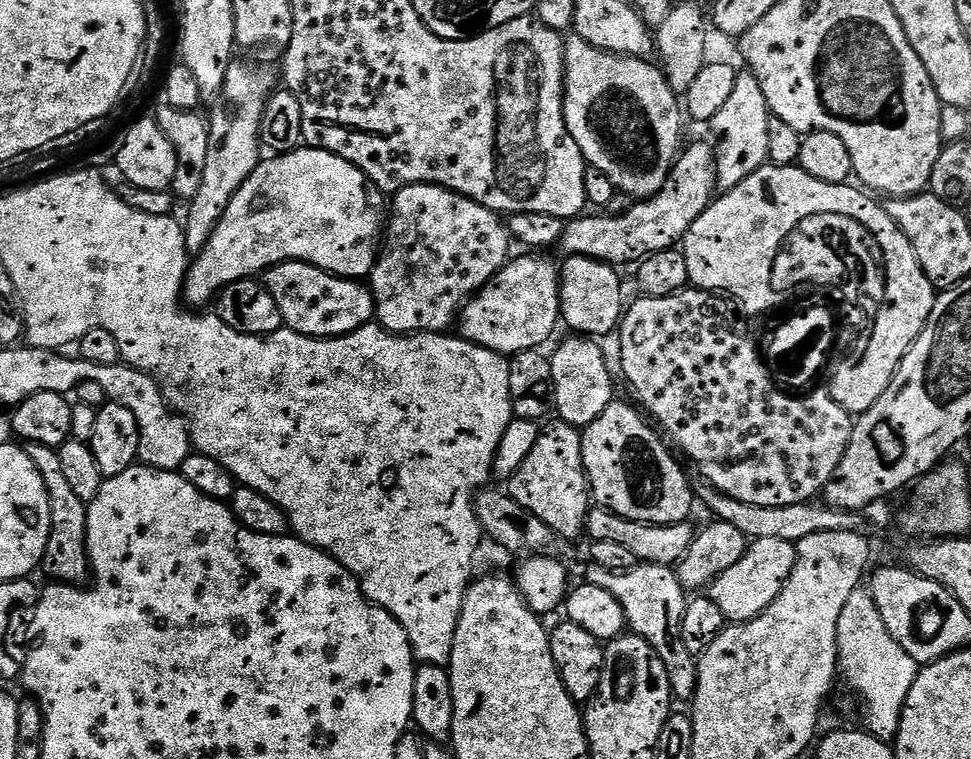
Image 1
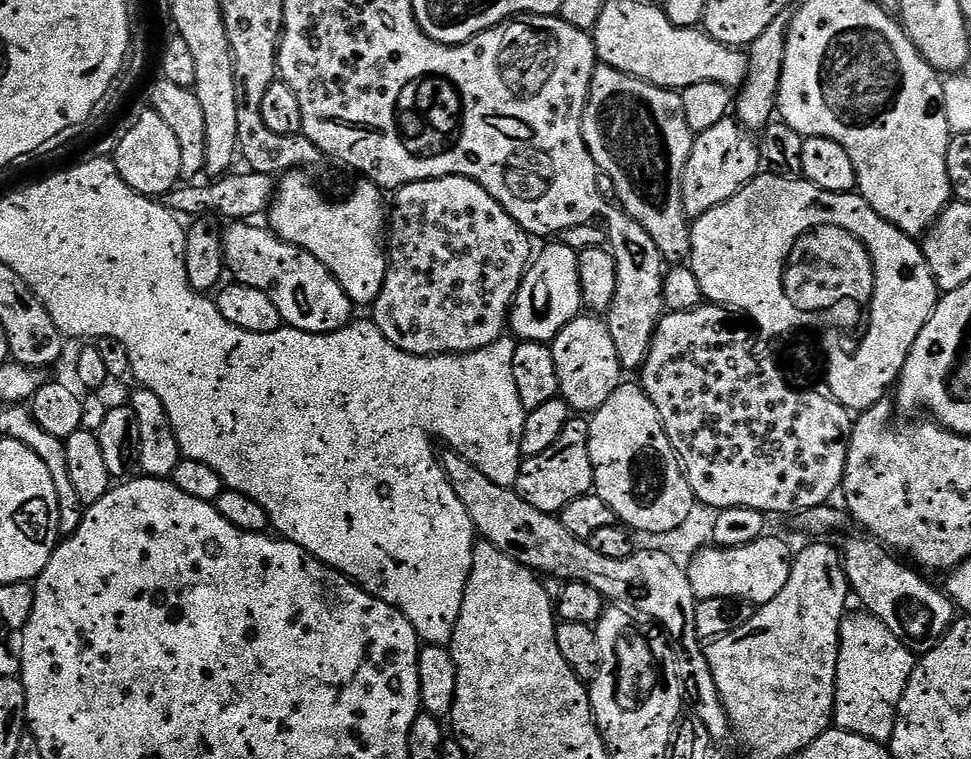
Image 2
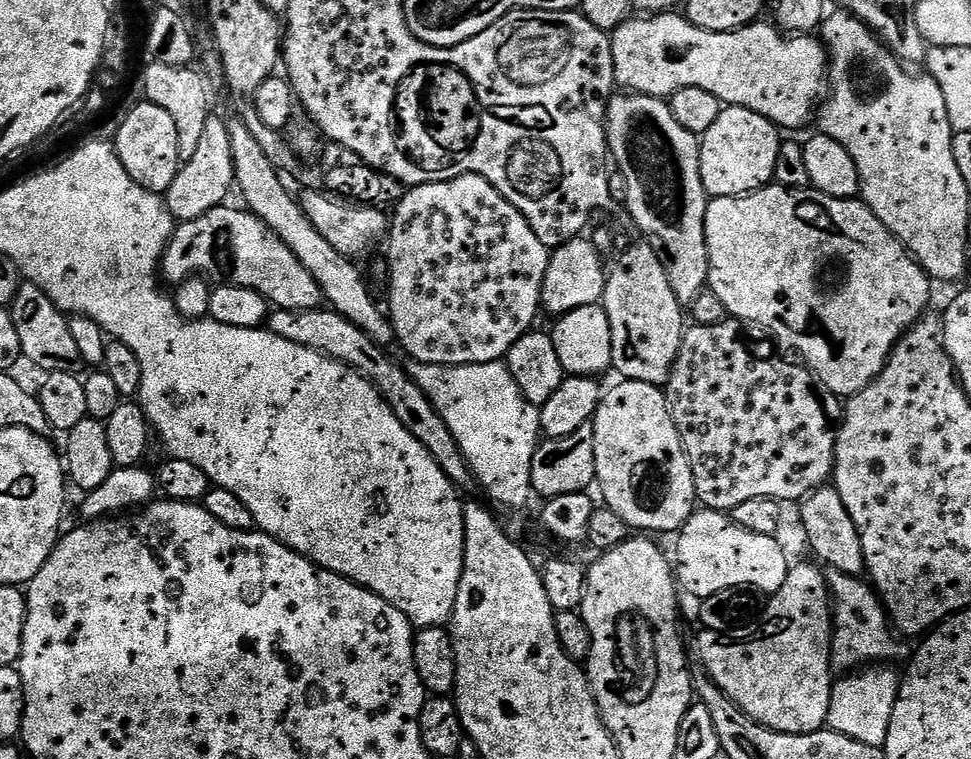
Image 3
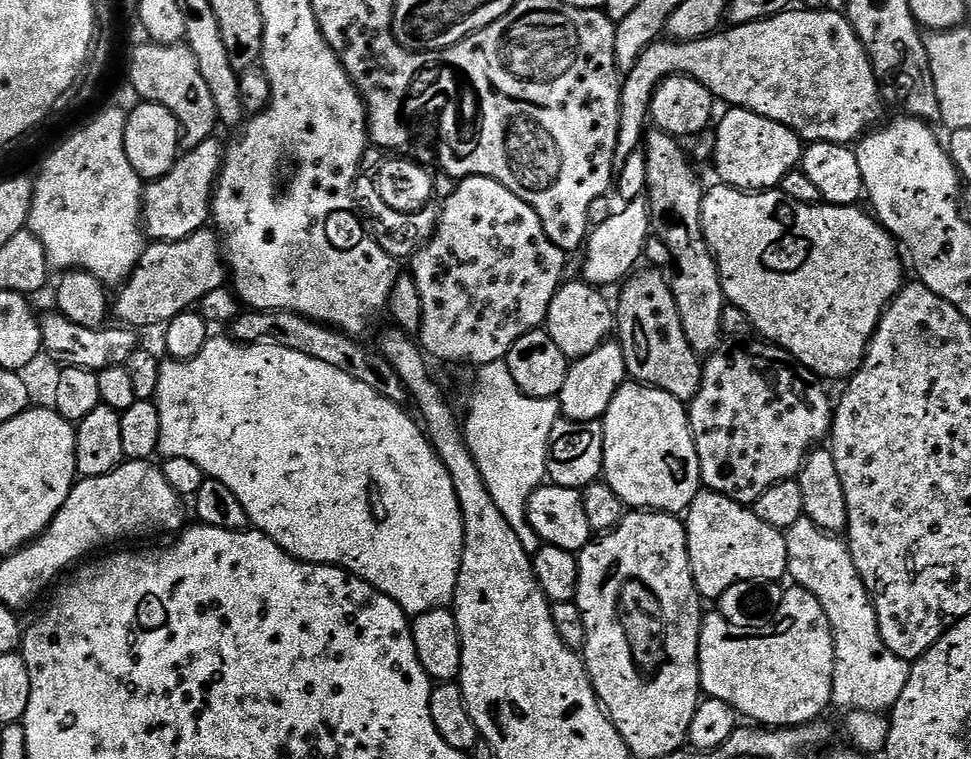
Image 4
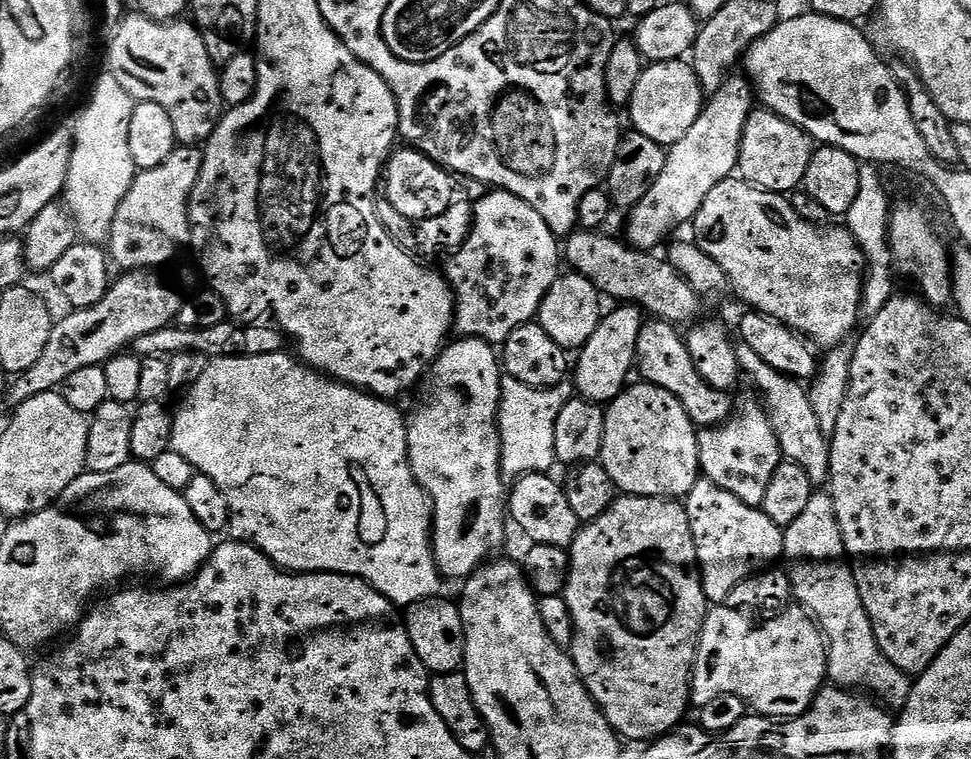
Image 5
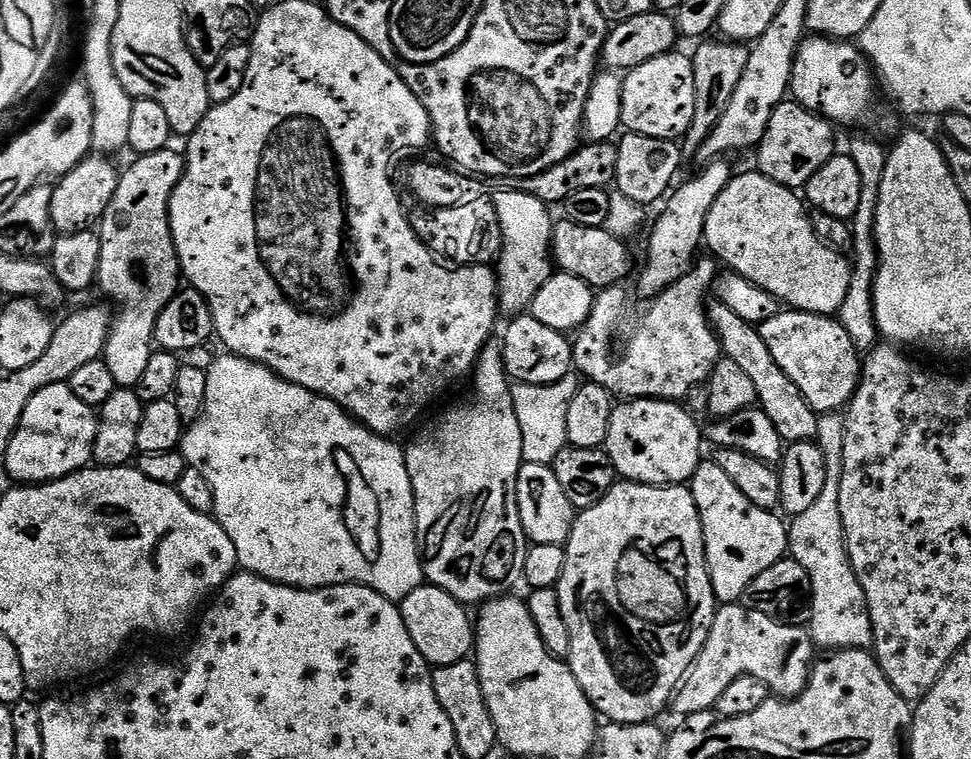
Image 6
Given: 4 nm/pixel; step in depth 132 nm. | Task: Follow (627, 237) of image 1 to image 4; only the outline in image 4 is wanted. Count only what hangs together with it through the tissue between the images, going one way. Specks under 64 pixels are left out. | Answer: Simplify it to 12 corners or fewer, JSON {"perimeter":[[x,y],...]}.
{"perimeter":[[745,108],[715,125],[719,183],[779,189],[801,167],[792,128]]}

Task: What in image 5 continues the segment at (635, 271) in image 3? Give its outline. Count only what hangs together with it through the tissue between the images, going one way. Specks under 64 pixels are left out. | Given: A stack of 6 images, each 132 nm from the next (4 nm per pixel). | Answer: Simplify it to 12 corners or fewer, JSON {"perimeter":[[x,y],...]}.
{"perimeter":[[667,320],[638,334],[635,367],[674,394],[697,429],[727,424],[728,392],[694,370],[685,337]]}

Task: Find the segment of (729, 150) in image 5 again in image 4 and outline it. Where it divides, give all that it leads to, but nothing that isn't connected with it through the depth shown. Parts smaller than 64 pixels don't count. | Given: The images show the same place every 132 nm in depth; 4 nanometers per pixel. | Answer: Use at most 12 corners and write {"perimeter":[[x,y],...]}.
{"perimeter":[[647,199],[593,227],[583,279],[619,285],[641,263],[651,232]]}

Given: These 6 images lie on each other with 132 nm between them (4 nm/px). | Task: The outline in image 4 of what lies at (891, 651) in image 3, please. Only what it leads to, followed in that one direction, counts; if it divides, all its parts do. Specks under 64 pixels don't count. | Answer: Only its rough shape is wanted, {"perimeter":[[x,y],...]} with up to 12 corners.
{"perimeter":[[787,529],[787,575],[826,610],[832,704],[887,713],[912,664],[882,642],[847,543]]}

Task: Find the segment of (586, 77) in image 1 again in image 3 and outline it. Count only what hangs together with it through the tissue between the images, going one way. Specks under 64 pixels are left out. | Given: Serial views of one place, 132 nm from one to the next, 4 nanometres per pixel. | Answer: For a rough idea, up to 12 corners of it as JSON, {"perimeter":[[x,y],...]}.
{"perimeter":[[613,95],[611,159],[674,298],[708,288],[700,137]]}

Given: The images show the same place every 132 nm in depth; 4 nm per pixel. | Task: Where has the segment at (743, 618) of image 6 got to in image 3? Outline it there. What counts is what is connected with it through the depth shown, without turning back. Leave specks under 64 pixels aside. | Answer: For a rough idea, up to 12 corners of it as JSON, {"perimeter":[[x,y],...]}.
{"perimeter":[[793,563],[764,632],[701,631],[705,672],[762,726],[828,723],[834,605]]}

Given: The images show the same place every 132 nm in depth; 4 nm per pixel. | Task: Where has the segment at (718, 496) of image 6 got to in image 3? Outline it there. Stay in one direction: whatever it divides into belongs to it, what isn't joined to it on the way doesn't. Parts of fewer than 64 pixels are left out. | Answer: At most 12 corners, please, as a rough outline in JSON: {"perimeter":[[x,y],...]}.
{"perimeter":[[701,507],[674,575],[697,601],[731,588],[777,592],[790,559],[776,536]]}

